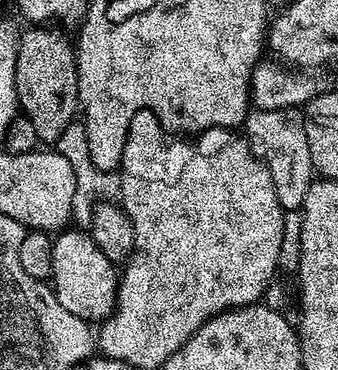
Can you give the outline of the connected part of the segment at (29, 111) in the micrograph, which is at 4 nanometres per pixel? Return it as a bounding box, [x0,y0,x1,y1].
[16,26,80,142]

